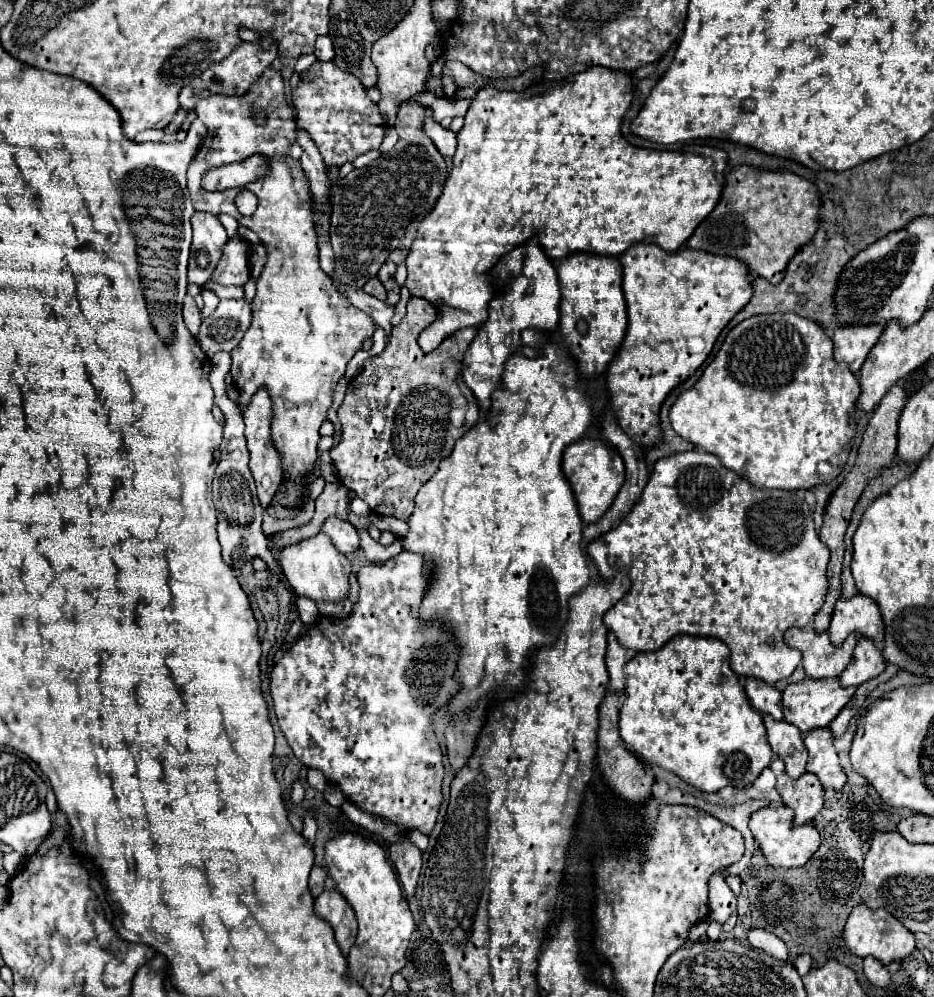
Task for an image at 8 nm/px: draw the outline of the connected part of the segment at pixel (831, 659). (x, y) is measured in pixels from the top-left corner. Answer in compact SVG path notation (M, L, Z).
M805 627L789 629L785 633L785 643L801 651L801 665L809 679L835 679L851 663L857 637L847 637L847 641L835 649L827 633L815 633L811 627Z

